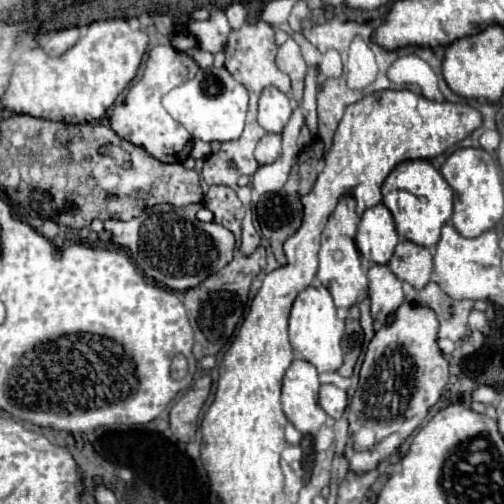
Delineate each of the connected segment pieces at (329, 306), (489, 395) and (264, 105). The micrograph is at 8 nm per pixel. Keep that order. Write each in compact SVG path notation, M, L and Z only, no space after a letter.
M308 286L302 290L290 310L290 344L298 358L308 360L318 372L336 372L342 366L340 340L344 334L344 320L338 316L338 308L332 302L332 294L326 286Z
M478 386L478 388L472 392L472 400L478 400L478 402L482 402L482 404L492 404L496 396L498 396L498 394L496 394L490 386Z
M266 86L258 100L258 124L266 132L282 132L292 114L290 98L274 86Z

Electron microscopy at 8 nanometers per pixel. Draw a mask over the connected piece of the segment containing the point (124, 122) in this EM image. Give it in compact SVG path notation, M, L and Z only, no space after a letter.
M170 44L154 46L148 52L142 78L134 82L134 86L128 90L124 104L114 106L110 114L112 130L120 138L144 148L150 156L154 156L160 162L184 162L192 150L192 136L184 126L172 120L172 116L166 110L162 110L162 96L168 94L172 88L184 84L188 78L192 78L196 70L198 70L198 64L186 52L180 52Z

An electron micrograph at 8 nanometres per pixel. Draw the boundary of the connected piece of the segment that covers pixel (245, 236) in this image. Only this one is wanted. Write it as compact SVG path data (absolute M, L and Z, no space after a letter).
M250 211L248 215L242 220L242 233L241 233L241 244L240 252L244 256L250 256L256 248L260 245L261 236L255 229L252 223L253 213Z

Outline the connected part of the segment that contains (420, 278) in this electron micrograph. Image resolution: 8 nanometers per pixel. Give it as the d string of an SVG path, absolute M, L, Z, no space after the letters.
M400 240L388 266L400 280L420 290L430 282L432 254L424 246L418 246L410 240Z

